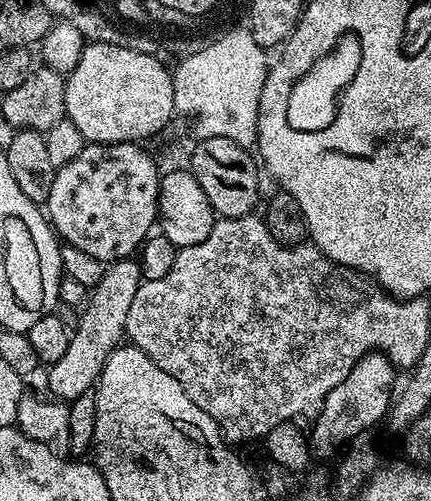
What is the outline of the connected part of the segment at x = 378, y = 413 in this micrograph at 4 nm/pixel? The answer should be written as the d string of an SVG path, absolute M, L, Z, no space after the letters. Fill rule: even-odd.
M381 351L366 353L365 356L357 360L355 367L351 367L347 379L343 379L343 383L339 383L339 387L335 387L335 391L331 391L331 395L327 395L321 412L317 414L312 422L312 425L314 425L313 437L311 433L311 449L316 456L317 453L321 457L329 457L332 453L337 452L337 454L340 454L349 442L354 441L359 434L370 432L374 428L372 425L386 420L391 402L395 397L395 389L393 393L393 373L395 374L395 367L389 362L385 353Z

